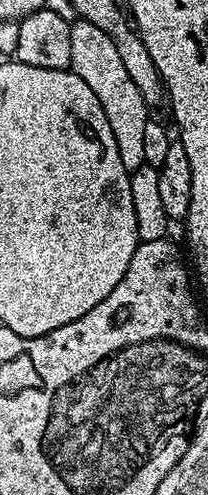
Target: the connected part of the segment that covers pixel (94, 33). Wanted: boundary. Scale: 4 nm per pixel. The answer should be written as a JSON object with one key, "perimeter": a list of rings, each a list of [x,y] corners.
{"perimeter":[[[75,19],[70,26],[70,41],[72,42],[72,58],[70,59],[70,68],[84,82],[88,82],[90,89],[100,98],[100,106],[104,106],[104,114],[108,118],[108,126],[112,126],[112,134],[116,138],[116,150],[120,150],[120,162],[129,172],[135,172],[142,164],[146,163],[144,158],[144,126],[148,119],[148,107],[140,96],[140,90],[136,88],[132,77],[127,73],[123,59],[120,58],[117,46],[100,30],[100,26],[92,26],[92,22],[87,20]]]}

